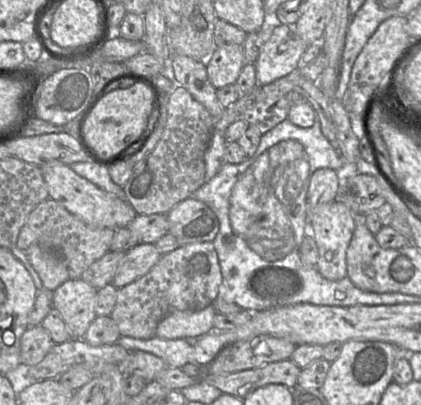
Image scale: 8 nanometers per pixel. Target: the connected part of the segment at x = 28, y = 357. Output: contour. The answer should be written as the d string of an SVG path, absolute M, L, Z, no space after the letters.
M41 325L29 327L20 340L20 362L33 366L41 362L55 345L49 333Z

